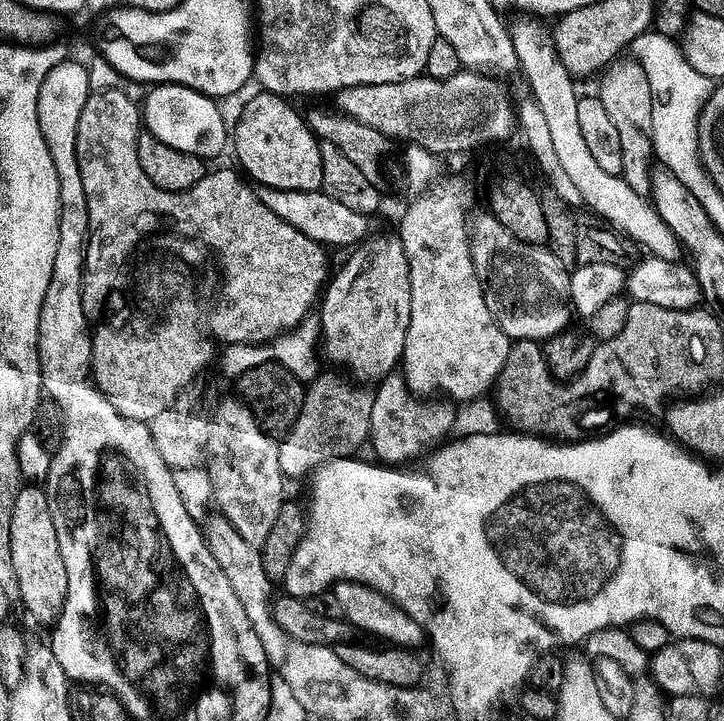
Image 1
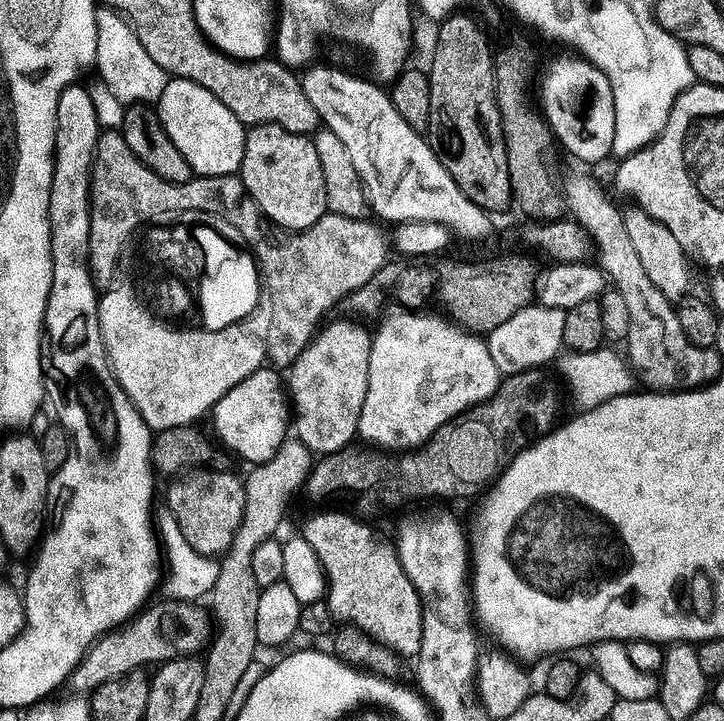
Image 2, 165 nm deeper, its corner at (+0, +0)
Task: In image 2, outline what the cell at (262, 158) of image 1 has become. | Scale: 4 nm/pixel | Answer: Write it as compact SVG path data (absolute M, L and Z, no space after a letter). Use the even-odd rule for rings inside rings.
M263 124L251 129L239 175L254 202L279 228L305 232L329 215L326 178L322 174L315 139L290 134L290 130L282 130L277 124Z

